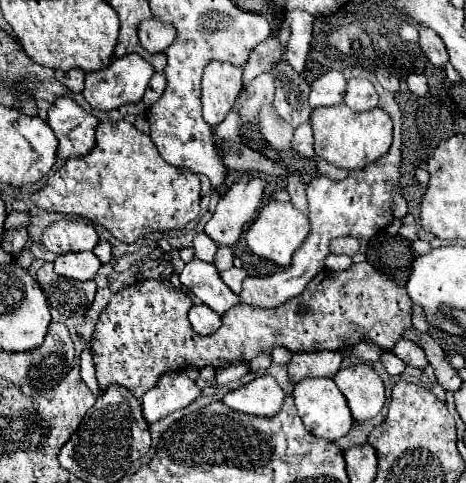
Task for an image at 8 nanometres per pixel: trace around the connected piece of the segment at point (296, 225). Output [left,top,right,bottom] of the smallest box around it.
[245,201,309,267]

